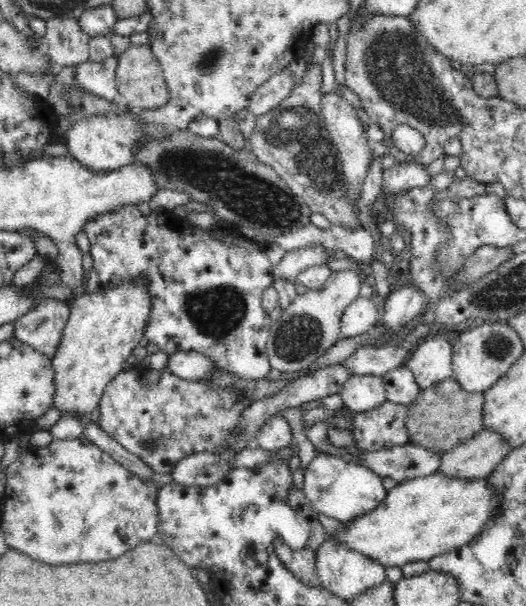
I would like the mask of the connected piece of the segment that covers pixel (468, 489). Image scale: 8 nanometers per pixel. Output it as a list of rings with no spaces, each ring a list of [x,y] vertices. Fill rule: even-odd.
[[[439,471],[424,477],[406,480],[387,491],[385,501],[372,511],[358,516],[355,520],[343,522],[344,529],[328,539],[334,539],[363,553],[384,567],[401,567],[406,563],[432,559],[441,556],[451,549],[461,548],[470,543],[485,526],[489,519],[495,517],[497,509],[502,506],[497,491],[489,485],[486,477],[474,481],[466,481],[458,477],[446,477]]]

